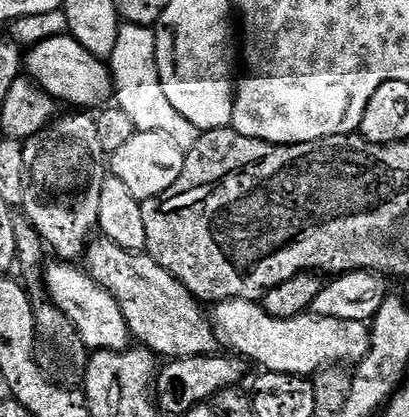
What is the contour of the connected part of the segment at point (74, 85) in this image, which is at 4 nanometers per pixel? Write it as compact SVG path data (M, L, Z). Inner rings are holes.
M66 32L31 45L24 54L24 70L51 99L71 102L74 108L90 108L86 106L94 106L106 97L109 99L112 94L111 73L107 63L90 55Z

